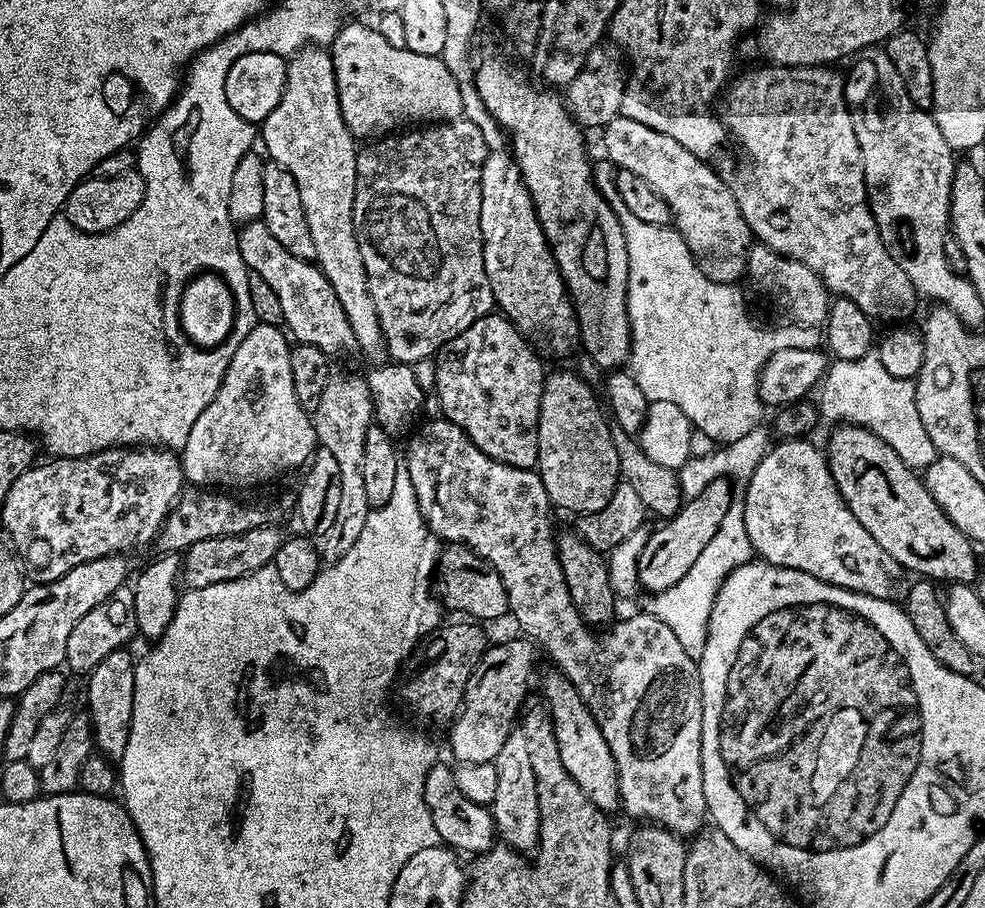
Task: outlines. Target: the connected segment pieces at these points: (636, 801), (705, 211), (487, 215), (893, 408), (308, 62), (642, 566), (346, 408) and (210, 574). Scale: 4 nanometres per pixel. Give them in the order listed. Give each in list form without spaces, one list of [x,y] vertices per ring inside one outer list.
[[[437,418],[437,420],[430,421],[429,424],[422,424],[407,437],[408,453],[405,456],[403,453],[402,464],[408,469],[410,486],[413,487],[413,494],[424,519],[424,525],[427,526],[437,541],[448,540],[444,542],[467,550],[473,557],[484,556],[483,563],[499,574],[502,586],[506,588],[508,611],[511,619],[514,618],[520,623],[520,628],[524,631],[521,633],[525,637],[531,638],[541,649],[544,647],[548,651],[549,658],[556,663],[553,665],[563,672],[564,677],[574,685],[578,694],[584,699],[584,705],[590,710],[590,714],[594,714],[594,718],[602,730],[602,738],[606,738],[606,746],[610,746],[610,754],[614,754],[614,766],[618,766],[618,786],[620,787],[620,802],[623,811],[625,813],[628,811],[634,819],[640,820],[636,822],[659,824],[661,828],[669,828],[681,838],[695,837],[696,833],[705,827],[708,816],[706,794],[702,790],[702,754],[700,753],[702,686],[700,685],[700,670],[697,661],[692,660],[690,654],[686,654],[686,650],[682,650],[682,642],[678,642],[674,630],[670,630],[670,626],[666,626],[666,622],[662,622],[657,616],[651,614],[628,616],[625,620],[617,619],[611,627],[601,631],[604,632],[601,636],[595,636],[592,633],[595,631],[585,624],[584,619],[578,614],[578,610],[570,598],[570,590],[566,590],[566,578],[562,574],[558,555],[558,540],[555,535],[552,537],[552,516],[548,513],[550,503],[539,472],[530,468],[515,468],[482,454],[482,450],[478,450],[478,446],[474,446],[474,442],[470,442],[468,435],[458,426],[454,426],[454,422]]]
[[[618,115],[609,124],[605,124],[602,129],[604,135],[604,148],[606,151],[607,159],[611,160],[616,165],[617,169],[625,168],[630,170],[630,174],[638,174],[638,178],[646,178],[646,182],[650,182],[650,186],[658,195],[666,202],[666,206],[670,206],[672,211],[672,218],[674,227],[677,232],[682,234],[682,238],[686,242],[686,246],[690,250],[692,257],[696,259],[696,264],[702,270],[702,274],[706,274],[706,278],[710,278],[714,282],[722,282],[723,284],[736,284],[739,281],[739,276],[743,277],[748,271],[748,252],[754,245],[754,237],[750,226],[746,222],[746,218],[742,218],[742,210],[738,210],[738,202],[734,198],[729,181],[724,180],[715,172],[711,167],[711,163],[699,160],[694,154],[690,154],[690,150],[686,150],[686,146],[682,146],[678,142],[674,142],[674,138],[666,138],[666,134],[658,134],[658,130],[650,130],[650,126],[642,126],[642,122],[634,122],[634,118],[626,118],[625,116]]]
[[[511,151],[488,153],[486,162],[482,166],[480,185],[482,186],[480,225],[484,243],[484,265],[486,278],[490,278],[490,290],[495,307],[515,324],[517,330],[524,333],[528,343],[541,357],[570,355],[572,351],[580,348],[580,327],[576,317],[576,307],[572,305],[572,297],[569,296],[556,260],[552,257],[552,251],[538,222],[538,214],[534,210],[534,202],[524,185],[520,168]]]
[[[874,348],[861,359],[849,361],[846,368],[848,372],[830,370],[825,373],[819,389],[819,417],[829,424],[854,424],[870,430],[882,438],[910,469],[923,470],[931,465],[938,453],[918,415],[915,381],[890,374],[882,365],[879,351]]]
[[[320,46],[302,48],[287,61],[284,92],[278,106],[264,119],[262,144],[264,140],[265,150],[272,155],[271,163],[282,166],[298,182],[306,226],[310,226],[310,238],[314,242],[314,263],[337,295],[357,339],[357,349],[368,356],[383,357],[384,335],[374,300],[368,293],[366,266],[362,266],[362,254],[358,254],[358,238],[354,234],[358,144],[342,118],[332,56],[324,50]]]
[[[716,478],[712,480],[693,500],[685,499],[680,508],[676,511],[675,516],[671,517],[661,526],[657,532],[653,531],[649,535],[646,546],[636,563],[636,578],[641,589],[645,588],[648,594],[655,594],[674,586],[694,566],[698,559],[698,554],[718,534],[722,526],[722,518],[726,510],[732,505],[734,493],[732,488],[727,484],[727,479]]]
[[[329,375],[326,390],[318,401],[318,410],[311,412],[312,425],[316,431],[319,447],[330,450],[334,462],[338,462],[340,492],[338,493],[338,512],[332,523],[327,525],[328,540],[332,544],[347,546],[353,544],[362,534],[364,523],[370,511],[366,490],[362,486],[362,446],[366,444],[366,430],[373,425],[370,390],[363,375]]]
[[[257,526],[242,534],[222,538],[202,538],[182,553],[182,584],[185,589],[231,584],[243,576],[251,576],[259,568],[269,567],[278,550],[282,533],[269,526]]]

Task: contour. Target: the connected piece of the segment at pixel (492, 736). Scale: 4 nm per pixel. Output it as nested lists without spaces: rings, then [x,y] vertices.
[[[519,639],[508,640],[497,648],[489,647],[470,674],[460,711],[451,721],[452,729],[448,732],[453,761],[462,764],[492,762],[512,733],[525,707],[524,699],[528,696],[528,683],[532,680],[532,667],[536,664],[537,652],[531,639]]]

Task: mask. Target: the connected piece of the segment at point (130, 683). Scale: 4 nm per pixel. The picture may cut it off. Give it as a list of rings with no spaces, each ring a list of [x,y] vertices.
[[[128,648],[114,650],[107,658],[102,658],[98,666],[94,666],[92,672],[87,673],[88,680],[88,708],[86,714],[92,723],[92,742],[95,751],[106,759],[119,762],[122,754],[126,754],[126,742],[130,742],[130,726],[134,718],[134,670],[136,669],[137,657],[131,656]]]

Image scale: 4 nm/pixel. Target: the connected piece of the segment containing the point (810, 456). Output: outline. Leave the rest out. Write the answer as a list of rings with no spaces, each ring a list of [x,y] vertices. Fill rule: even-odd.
[[[784,438],[779,442],[781,444],[773,443],[768,451],[765,452],[763,458],[756,463],[754,474],[746,481],[745,488],[748,489],[742,493],[745,532],[752,543],[753,553],[755,553],[763,563],[773,564],[779,568],[802,570],[806,574],[810,574],[822,582],[833,584],[839,588],[845,588],[851,592],[861,592],[867,596],[891,600],[893,602],[903,601],[904,597],[908,595],[910,587],[909,573],[898,562],[894,562],[894,558],[890,558],[890,554],[886,554],[886,550],[882,550],[882,546],[878,546],[878,542],[874,542],[874,538],[870,538],[870,534],[866,534],[866,530],[862,530],[862,522],[858,522],[858,518],[854,518],[854,514],[850,514],[850,510],[846,506],[846,502],[842,498],[842,494],[838,490],[838,486],[834,482],[834,478],[828,469],[827,455],[825,455],[821,449],[819,452],[819,450],[808,441],[808,438]]]

